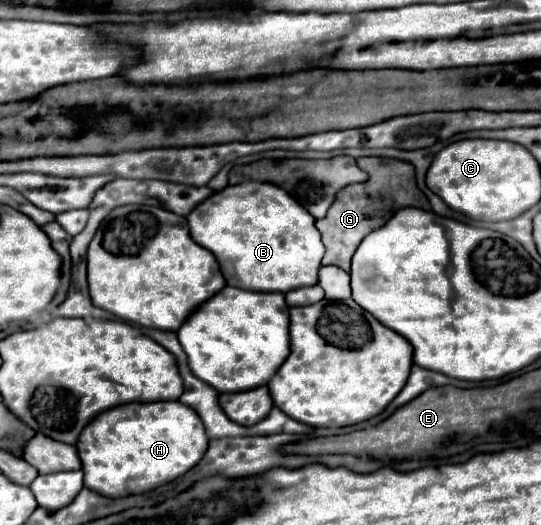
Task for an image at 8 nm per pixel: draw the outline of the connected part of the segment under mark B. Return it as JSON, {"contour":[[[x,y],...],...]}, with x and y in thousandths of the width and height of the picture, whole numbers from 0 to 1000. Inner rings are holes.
{"contour":[[[445,347],[438,354],[416,354],[405,366],[394,366],[368,396],[360,396],[349,411],[349,438],[364,465],[390,476],[401,491],[409,518],[423,545],[471,552],[471,556],[534,556],[538,549],[575,545],[586,537],[586,518],[593,510],[597,491],[597,461],[593,446],[582,430],[582,415],[519,354],[497,347]]]}

